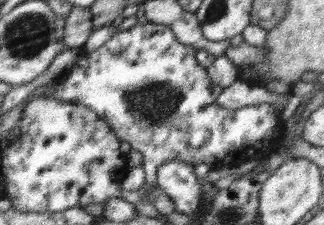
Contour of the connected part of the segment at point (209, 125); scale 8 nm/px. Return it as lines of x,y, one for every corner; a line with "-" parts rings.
141,19
130,30
117,32
98,50
82,56
65,74
66,78
57,81
49,93
46,93
45,87
42,86
39,91
30,93
20,105
24,110
32,98
47,95
91,107
101,119
110,124
119,139
130,143
131,148
142,156
146,177
144,185
147,188
149,186
149,194
154,194
157,192
160,165
166,161
177,160
192,165
204,162
212,169
219,166
238,167
250,160
266,159
273,152
282,150
282,135
277,133
282,121
275,107
270,103
260,103
232,110
218,105
216,98
223,88
212,83
206,70
207,68
198,64
196,50
179,42
170,26

